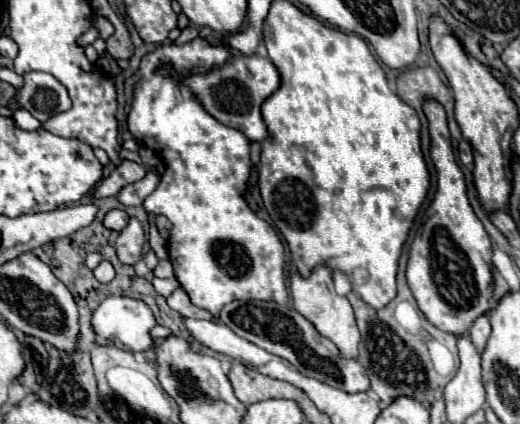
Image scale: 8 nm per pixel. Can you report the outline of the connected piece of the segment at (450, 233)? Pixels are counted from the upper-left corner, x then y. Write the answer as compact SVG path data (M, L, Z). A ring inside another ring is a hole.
M428 102L428 106L424 106L424 114L430 122L430 152L432 162L438 170L438 190L428 208L424 228L418 230L410 246L406 280L416 298L418 308L432 326L454 336L464 336L468 334L474 320L478 316L488 314L492 308L492 242L468 202L464 176L454 160L454 152L450 146L450 132L448 124L444 122L444 110L440 110L436 102Z

